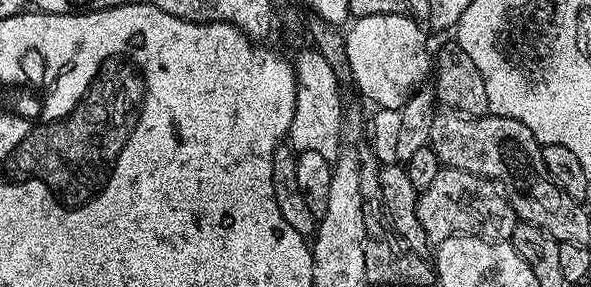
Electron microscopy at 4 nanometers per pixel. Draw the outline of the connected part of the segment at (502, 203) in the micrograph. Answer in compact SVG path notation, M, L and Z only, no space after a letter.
M450 168L440 169L433 184L419 191L417 220L421 220L421 228L431 240L454 234L477 234L480 238L507 240L517 224L511 201L496 183L477 174Z

